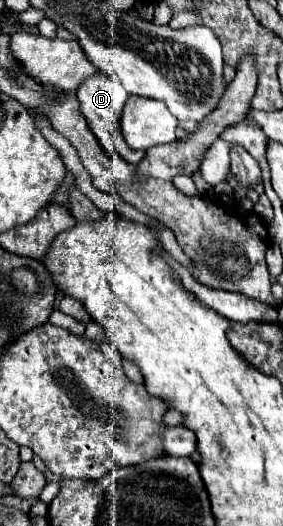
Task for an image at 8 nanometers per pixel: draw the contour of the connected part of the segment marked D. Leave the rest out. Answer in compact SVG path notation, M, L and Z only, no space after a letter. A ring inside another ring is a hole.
M95 74L95 78L87 78L87 82L77 90L77 98L81 102L81 114L87 118L87 124L91 128L91 132L97 136L97 140L113 154L121 156L123 160L131 162L131 164L139 164L145 158L143 150L131 150L127 146L127 142L121 136L121 126L119 126L119 118L121 118L121 110L129 98L129 94L123 90L119 78L107 78L107 74Z

